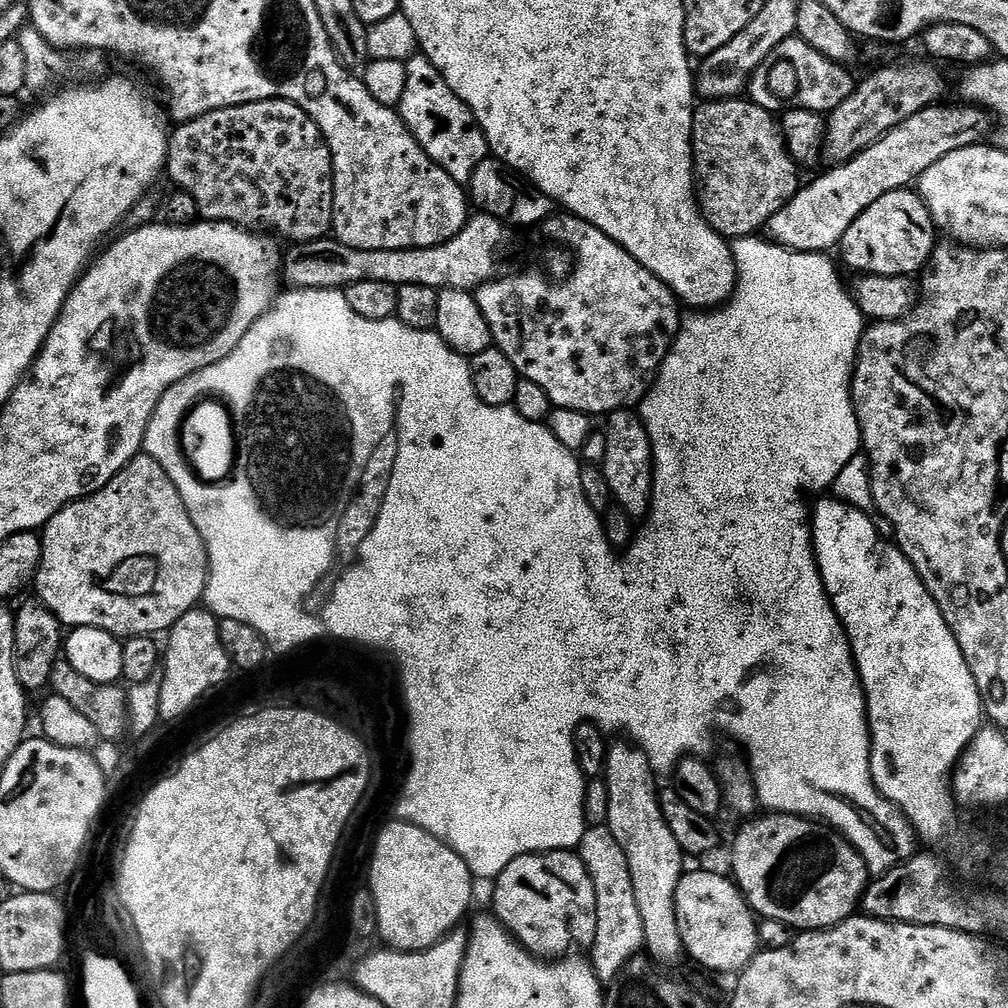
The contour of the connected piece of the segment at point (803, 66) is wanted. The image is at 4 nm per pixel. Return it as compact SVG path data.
M767 56L759 75L761 82L768 87L769 105L780 103L780 108L784 110L804 108L817 114L828 114L850 98L853 92L854 79L844 68L843 63L824 56L818 60L772 60Z

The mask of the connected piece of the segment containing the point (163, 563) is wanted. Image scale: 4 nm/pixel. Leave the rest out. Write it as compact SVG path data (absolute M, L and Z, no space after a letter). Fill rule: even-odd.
M150 454L135 456L128 465L115 476L102 490L85 495L68 504L54 518L50 518L42 529L43 556L40 562L39 572L34 579L34 586L40 591L39 599L60 620L60 623L69 629L94 626L107 632L112 632L121 638L133 638L139 636L151 637L156 632L167 633L191 608L197 607L205 599L208 586L208 545L205 537L200 537L201 529L194 519L189 505L185 503L180 491L174 486L174 482L167 476L166 470Z

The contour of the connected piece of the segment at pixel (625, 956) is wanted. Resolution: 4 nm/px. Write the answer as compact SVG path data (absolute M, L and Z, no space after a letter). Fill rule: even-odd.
M605 825L589 827L578 850L596 894L596 937L592 943L595 952L592 965L599 979L608 984L647 943L645 922L637 902L636 881L629 870L624 848Z

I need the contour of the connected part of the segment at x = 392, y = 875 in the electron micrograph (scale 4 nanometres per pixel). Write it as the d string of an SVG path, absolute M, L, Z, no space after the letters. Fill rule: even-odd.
M389 828L375 864L375 891L387 937L385 945L402 952L425 952L449 935L472 904L471 868L450 846L440 847L416 828Z

